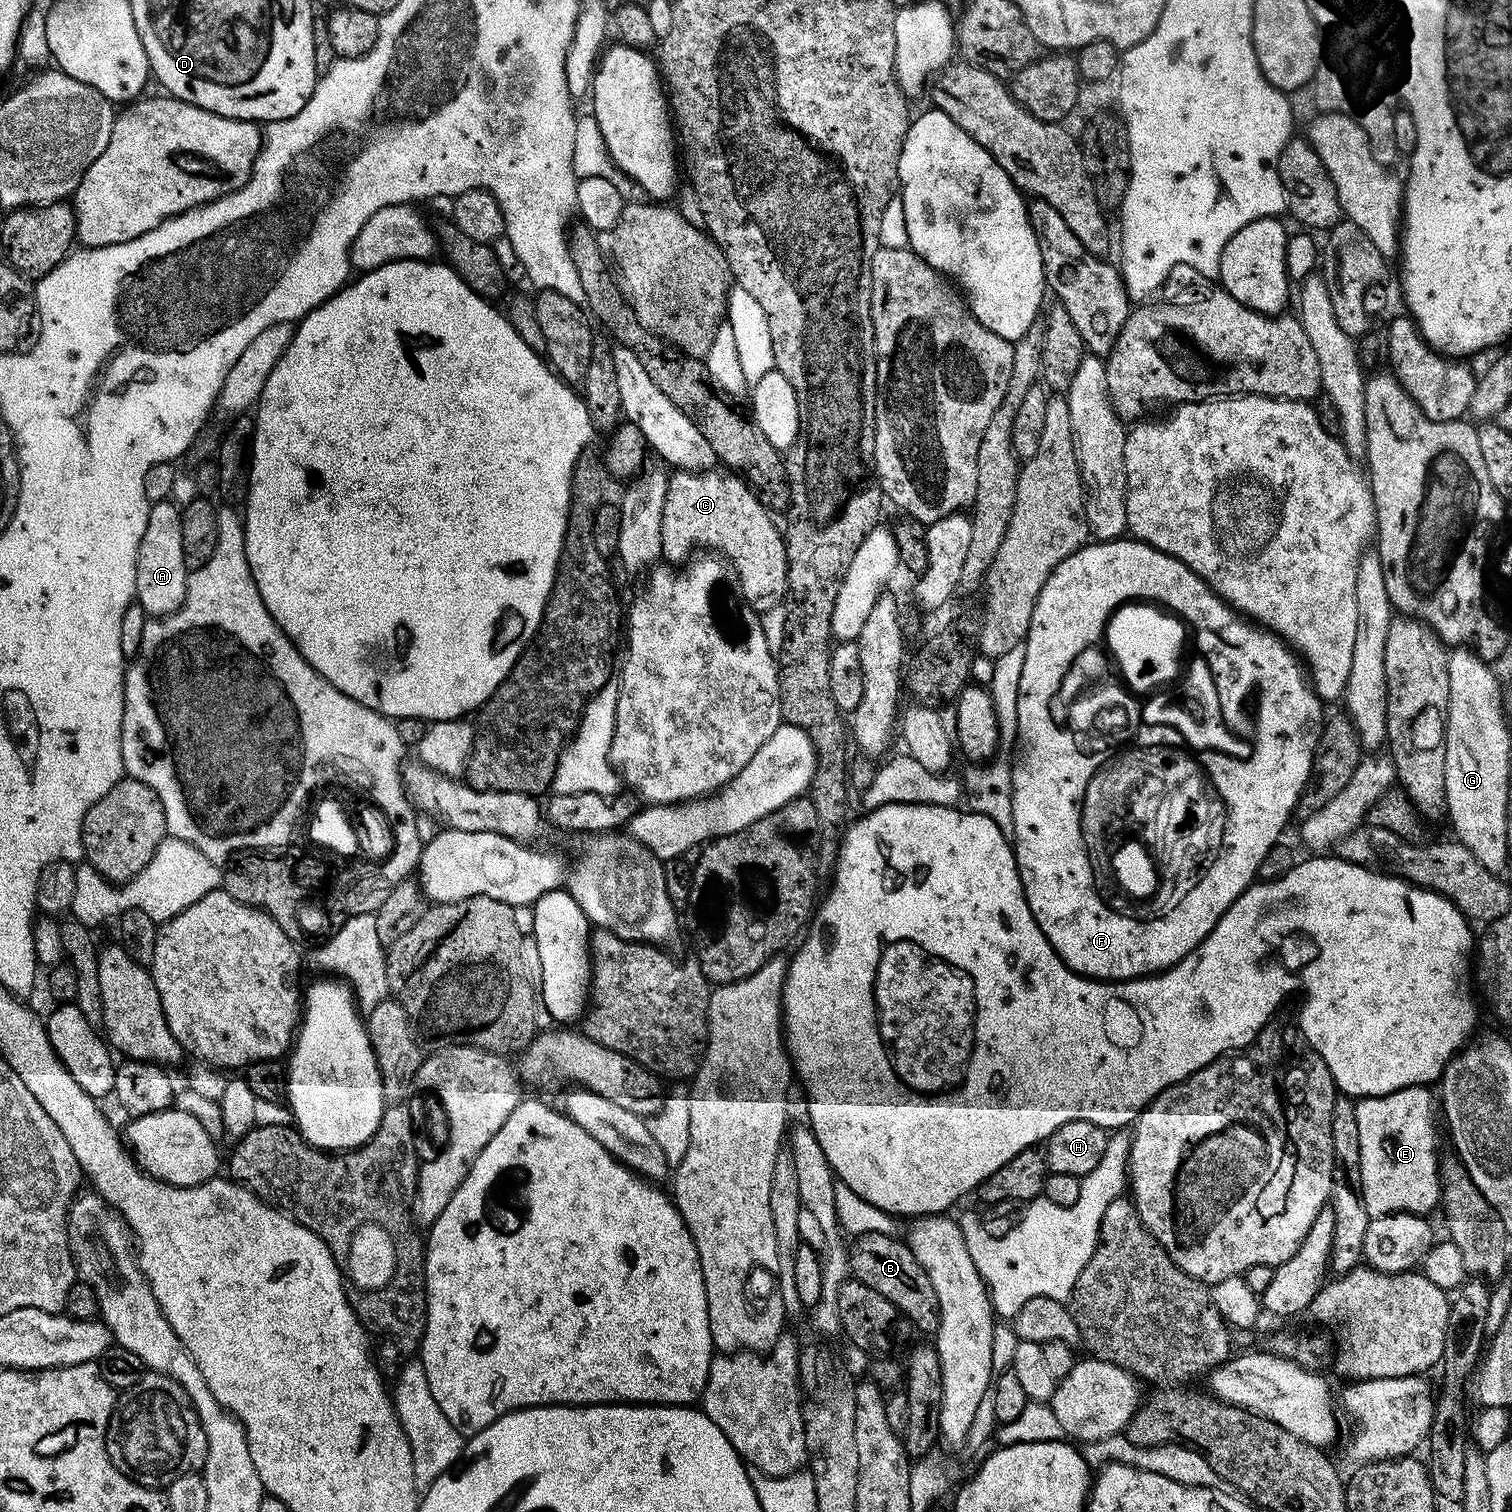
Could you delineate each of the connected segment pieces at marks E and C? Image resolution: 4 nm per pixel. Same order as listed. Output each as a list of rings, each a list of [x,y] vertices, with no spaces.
[[[1427,1087],[1419,1088],[1403,1088],[1397,1092],[1391,1092],[1385,1096],[1369,1096],[1361,1099],[1356,1104],[1356,1121],[1358,1122],[1358,1146],[1360,1147],[1360,1159],[1358,1167],[1360,1170],[1360,1178],[1358,1181],[1358,1192],[1362,1197],[1362,1207],[1369,1217],[1385,1216],[1391,1212],[1415,1212],[1417,1214],[1431,1213],[1431,1208],[1441,1203],[1442,1185],[1440,1183],[1440,1162],[1441,1157],[1436,1156],[1436,1120],[1438,1124],[1438,1116],[1434,1111],[1434,1096],[1432,1096]]]
[[[724,470],[673,471],[668,478],[666,502],[662,506],[660,555],[669,565],[680,566],[697,550],[711,550],[719,554],[734,569],[734,580],[736,576],[737,582],[740,583],[739,595],[742,600],[753,611],[766,614],[779,604],[781,607],[788,595],[788,563],[784,534],[779,527],[776,529],[771,515],[773,516],[773,513],[769,511],[764,501],[739,475],[729,474]]]

